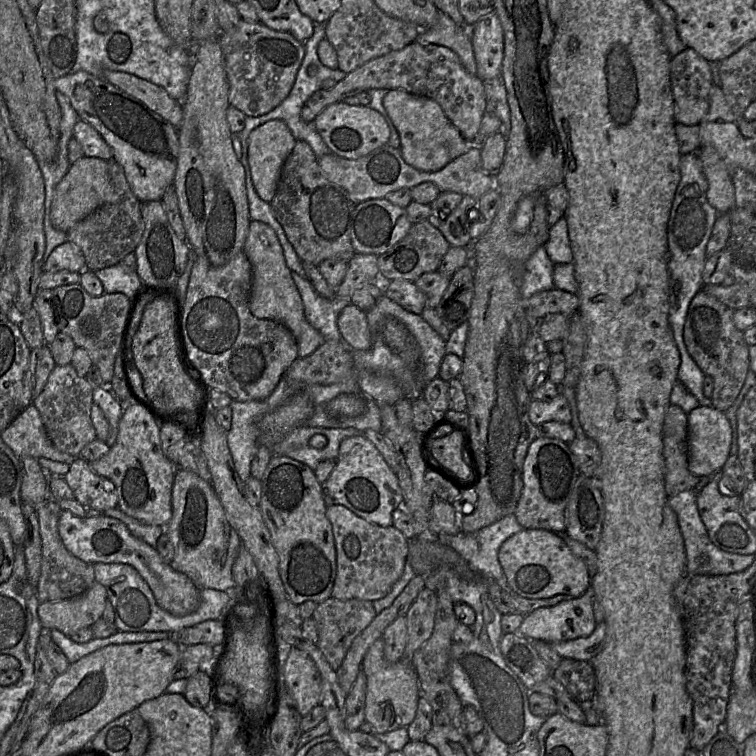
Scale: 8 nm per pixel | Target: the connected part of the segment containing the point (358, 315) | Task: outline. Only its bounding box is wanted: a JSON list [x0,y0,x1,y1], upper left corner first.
[337,304,373,350]

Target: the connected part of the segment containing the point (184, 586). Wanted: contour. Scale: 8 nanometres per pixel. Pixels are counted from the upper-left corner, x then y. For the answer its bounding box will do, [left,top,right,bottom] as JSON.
[58,510,201,617]

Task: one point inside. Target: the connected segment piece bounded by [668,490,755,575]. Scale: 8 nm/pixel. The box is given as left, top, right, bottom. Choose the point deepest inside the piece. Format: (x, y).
(703, 557)

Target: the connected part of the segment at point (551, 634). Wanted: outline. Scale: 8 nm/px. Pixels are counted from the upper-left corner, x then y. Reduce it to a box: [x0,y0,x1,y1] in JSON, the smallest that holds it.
[517,591,597,643]

